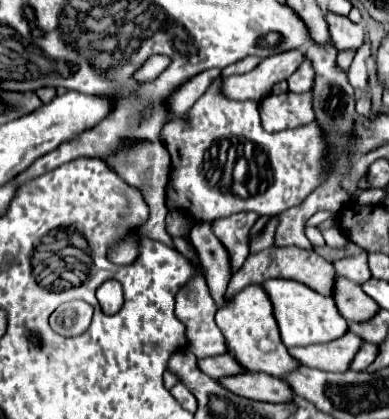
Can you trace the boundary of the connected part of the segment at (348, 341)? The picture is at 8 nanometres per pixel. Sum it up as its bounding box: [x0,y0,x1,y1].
[289,332,361,372]

